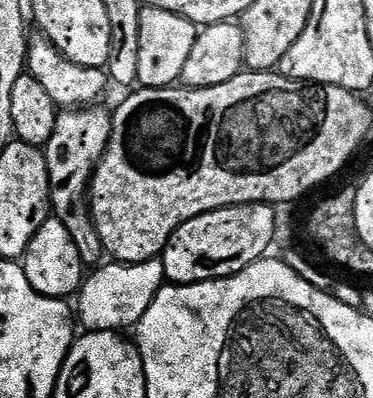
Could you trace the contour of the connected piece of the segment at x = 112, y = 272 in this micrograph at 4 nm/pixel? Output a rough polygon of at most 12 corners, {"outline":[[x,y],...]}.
{"outline":[[160,258],[86,274],[86,332],[136,328],[166,286]]}

